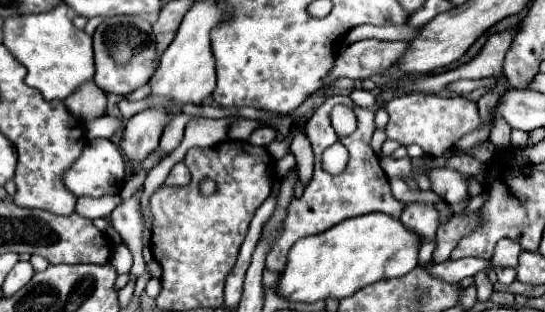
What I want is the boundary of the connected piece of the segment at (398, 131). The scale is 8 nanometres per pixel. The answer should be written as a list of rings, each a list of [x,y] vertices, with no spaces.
[[[409,93],[391,99],[385,105],[389,113],[389,123],[385,127],[387,139],[399,141],[401,145],[419,145],[425,155],[429,157],[441,157],[445,151],[453,149],[457,141],[483,127],[483,121],[477,113],[477,103],[467,101],[465,97],[443,97],[443,95],[431,95],[431,93]]]

